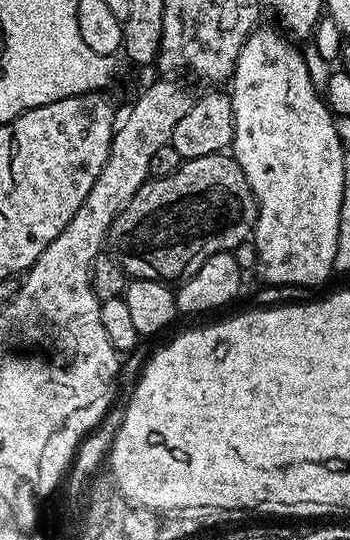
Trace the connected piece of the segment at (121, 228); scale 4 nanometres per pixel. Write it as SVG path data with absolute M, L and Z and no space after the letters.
M221 152L181 161L174 173L161 178L149 177L112 222L108 230L108 242L113 246L111 249L125 275L176 284L185 276L198 272L198 268L202 268L210 256L218 252L232 252L243 241L251 239L255 229L254 192L235 158Z

